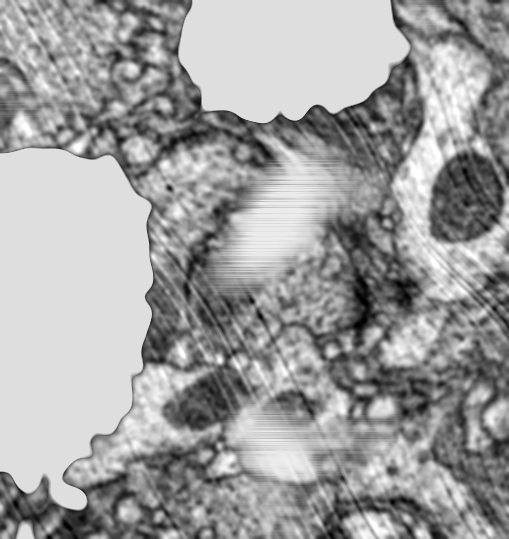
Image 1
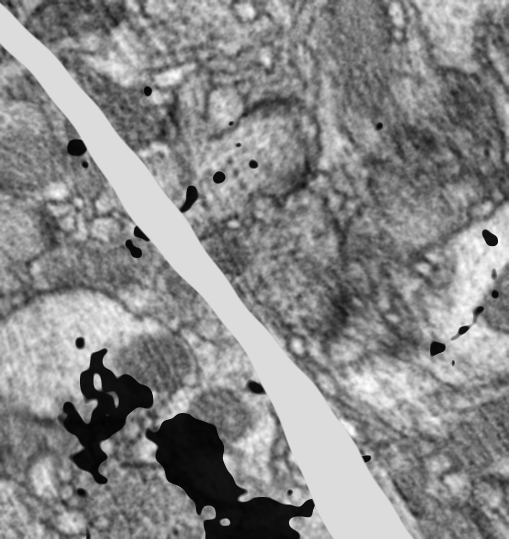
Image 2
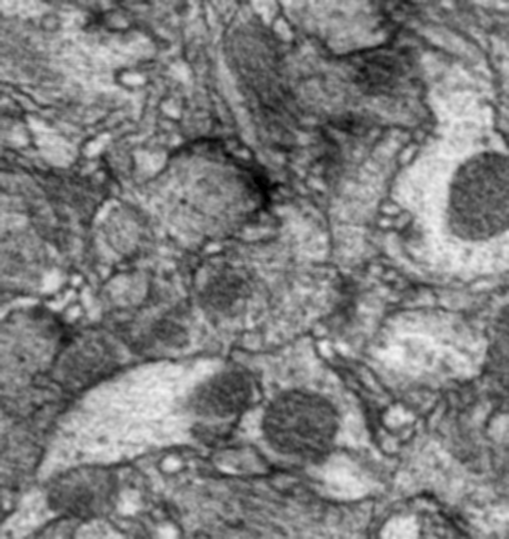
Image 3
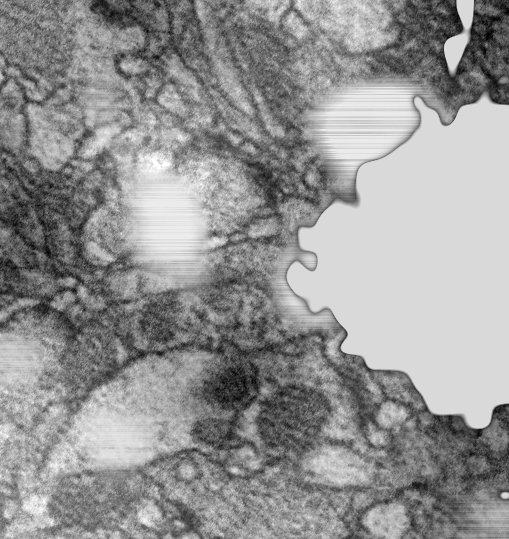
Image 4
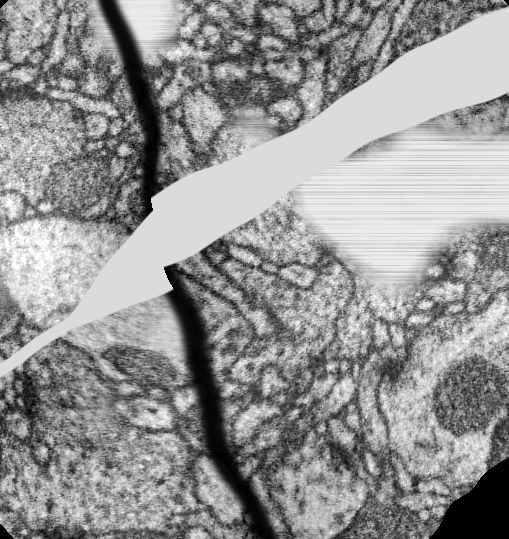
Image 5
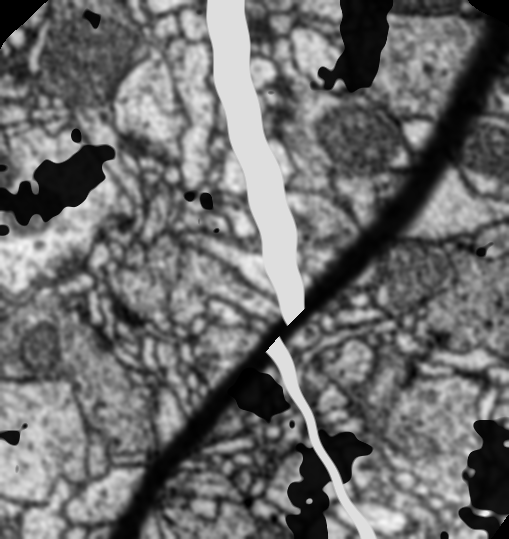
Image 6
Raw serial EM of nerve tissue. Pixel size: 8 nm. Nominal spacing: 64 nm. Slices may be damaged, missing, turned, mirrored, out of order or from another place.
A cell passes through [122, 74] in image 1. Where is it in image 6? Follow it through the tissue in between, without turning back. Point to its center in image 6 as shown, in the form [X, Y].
[208, 506]

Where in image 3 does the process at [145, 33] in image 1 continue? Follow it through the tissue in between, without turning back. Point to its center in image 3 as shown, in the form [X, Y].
[178, 75]

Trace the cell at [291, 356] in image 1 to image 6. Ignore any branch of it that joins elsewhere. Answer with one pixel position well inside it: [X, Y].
[346, 133]

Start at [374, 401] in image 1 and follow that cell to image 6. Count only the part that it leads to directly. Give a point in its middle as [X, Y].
[258, 71]

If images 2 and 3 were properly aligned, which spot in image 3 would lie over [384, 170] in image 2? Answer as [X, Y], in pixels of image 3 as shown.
[328, 163]

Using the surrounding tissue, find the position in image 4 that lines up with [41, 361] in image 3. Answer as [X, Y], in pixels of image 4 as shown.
[48, 360]

